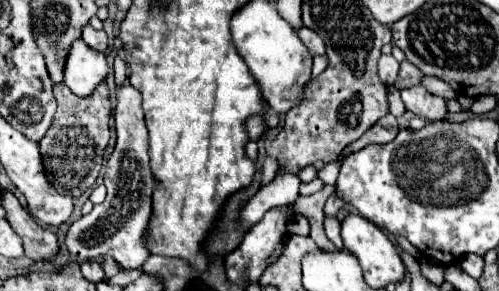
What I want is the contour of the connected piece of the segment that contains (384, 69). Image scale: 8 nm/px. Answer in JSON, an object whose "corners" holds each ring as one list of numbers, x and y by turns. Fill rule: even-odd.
{"corners":[[381,56,379,60,379,78,385,86,394,84,399,74,399,62,393,56]]}

